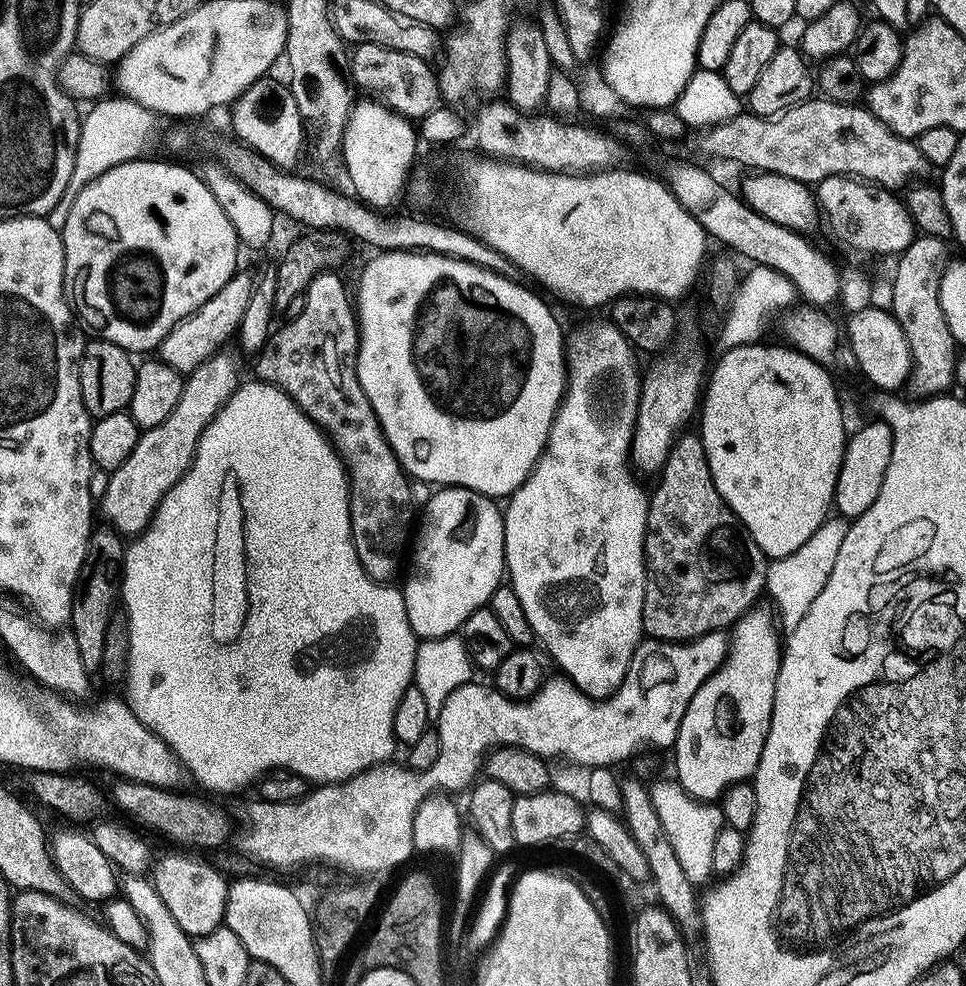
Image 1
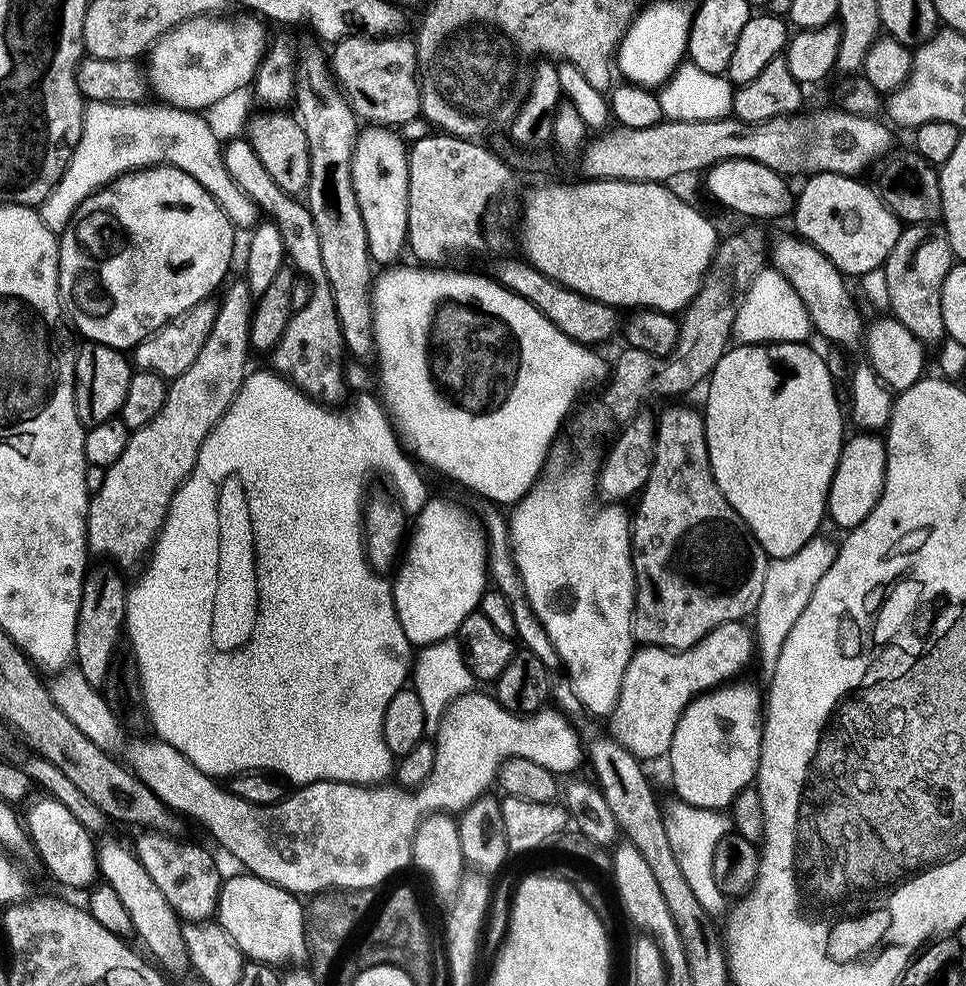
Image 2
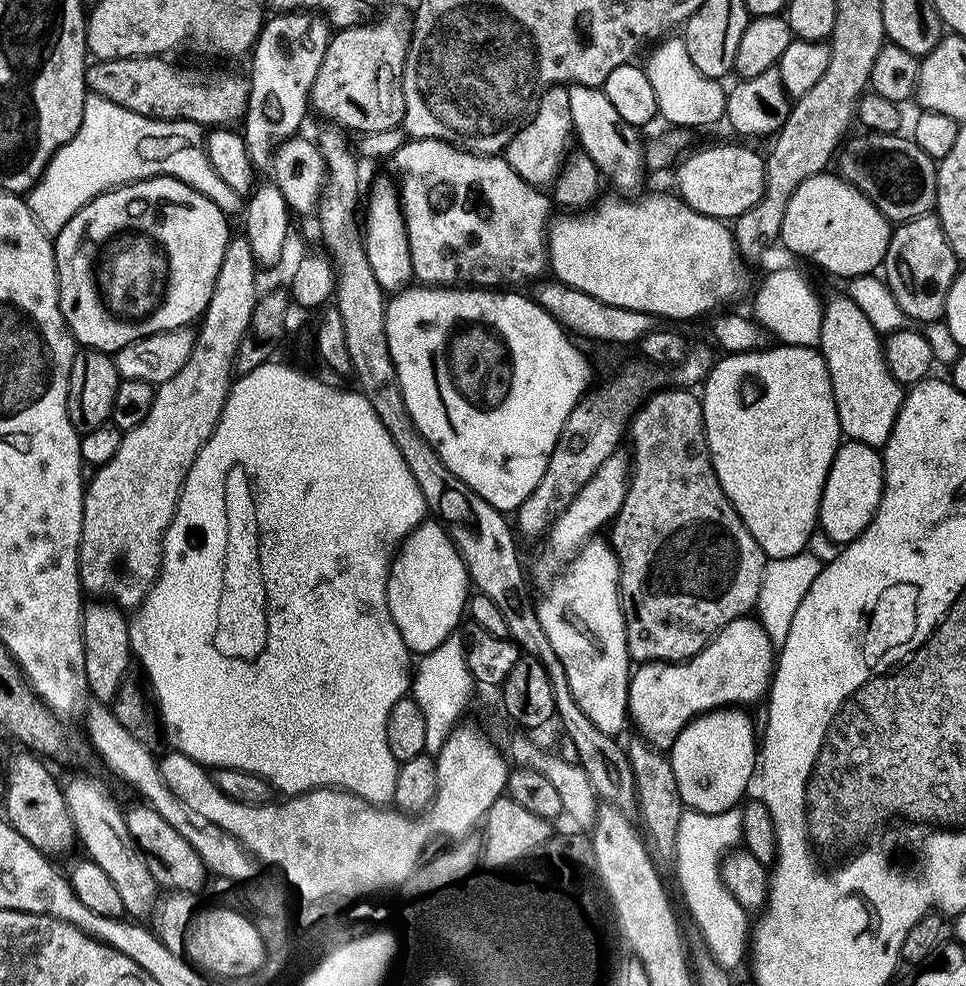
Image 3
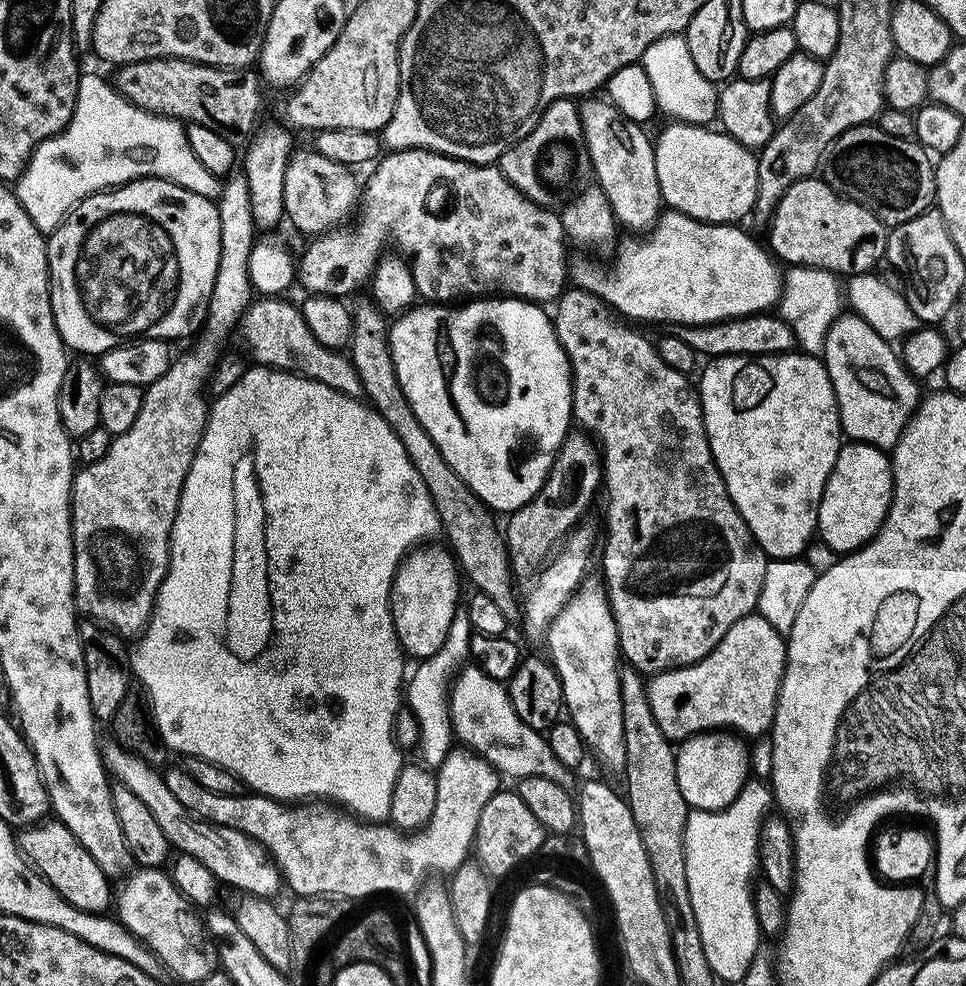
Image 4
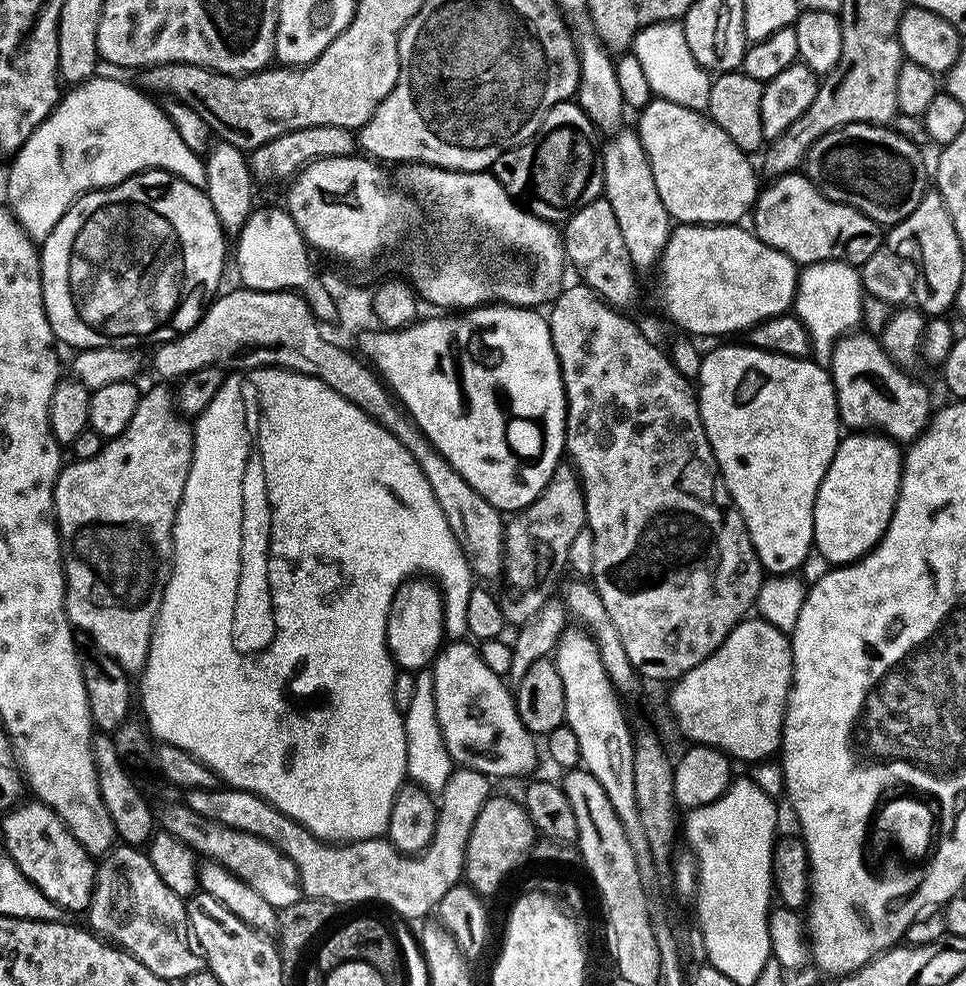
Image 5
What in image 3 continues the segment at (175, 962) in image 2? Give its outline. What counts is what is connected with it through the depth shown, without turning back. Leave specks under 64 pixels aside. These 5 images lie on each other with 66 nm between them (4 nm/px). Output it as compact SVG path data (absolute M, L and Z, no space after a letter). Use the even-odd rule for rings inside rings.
M72 776L63 784L65 804L76 829L79 847L85 848L87 859L93 860L109 876L118 889L125 913L132 918L144 918L153 911L158 902L158 885L146 866L146 858L138 850L130 830L126 830L124 812L112 801L112 796L100 781L92 776Z

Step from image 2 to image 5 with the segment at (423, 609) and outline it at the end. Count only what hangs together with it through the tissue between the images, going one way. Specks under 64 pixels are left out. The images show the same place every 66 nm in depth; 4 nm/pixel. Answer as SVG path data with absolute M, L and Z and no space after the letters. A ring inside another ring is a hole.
M409 578L390 602L386 622L386 642L397 669L424 670L436 659L445 639L441 591L431 579Z

